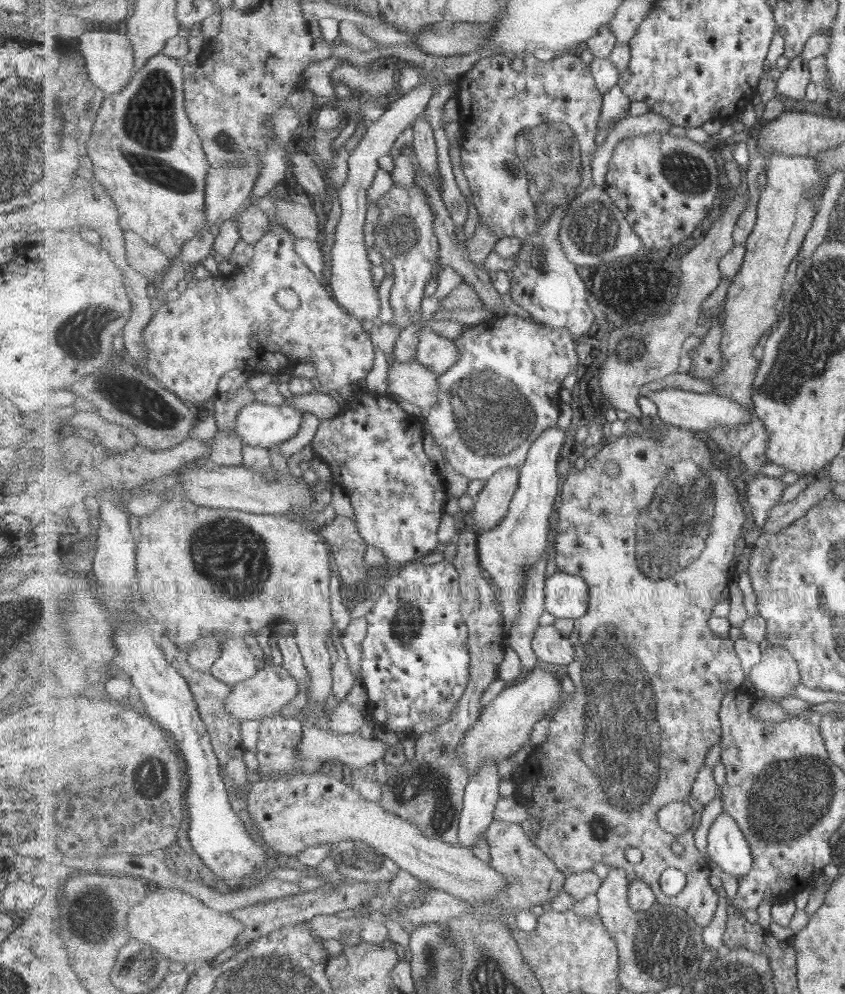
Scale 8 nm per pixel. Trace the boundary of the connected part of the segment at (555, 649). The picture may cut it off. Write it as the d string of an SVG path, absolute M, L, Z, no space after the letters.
M544 625L537 629L533 646L537 658L551 664L571 664L577 656L577 649L571 644L569 637L563 637L553 625Z

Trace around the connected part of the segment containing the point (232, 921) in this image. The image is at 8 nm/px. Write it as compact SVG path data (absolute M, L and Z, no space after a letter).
M157 890L149 896L151 900L147 898L131 910L131 936L139 938L139 942L145 942L147 946L163 948L163 954L170 962L185 962L190 968L198 962L207 962L225 948L234 946L239 934L245 930L245 924L233 917L231 912L213 910L199 898L182 890Z

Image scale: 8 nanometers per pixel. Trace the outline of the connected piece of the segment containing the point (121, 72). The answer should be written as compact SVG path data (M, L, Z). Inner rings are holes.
M89 29L80 35L80 49L87 57L87 70L91 80L109 96L120 93L131 83L135 74L135 50L128 33L103 32Z

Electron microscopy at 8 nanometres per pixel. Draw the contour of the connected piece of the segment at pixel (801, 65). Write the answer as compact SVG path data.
M801 56L791 60L777 81L776 93L799 101L804 100L807 84L811 81L809 65L809 60L804 60Z

